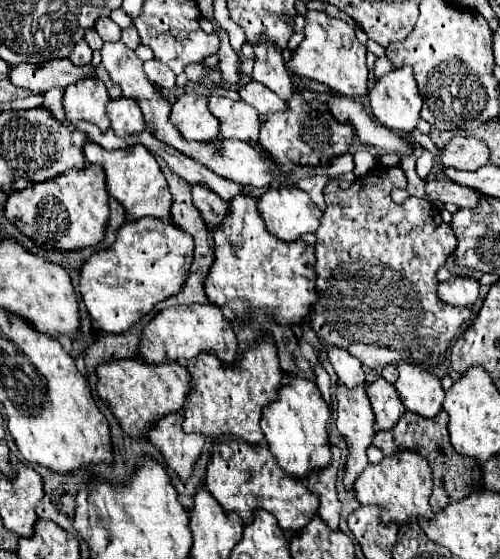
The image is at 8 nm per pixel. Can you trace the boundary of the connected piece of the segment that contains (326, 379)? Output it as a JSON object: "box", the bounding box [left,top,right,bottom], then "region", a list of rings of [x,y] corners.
{"box":[314,361,332,405],"region":[[[318,361],[318,363],[314,365],[314,375],[316,375],[316,383],[318,383],[318,389],[322,391],[322,397],[324,397],[324,399],[326,399],[326,403],[330,405],[330,403],[332,403],[330,375],[326,373],[326,369],[324,369],[322,361]]]}

